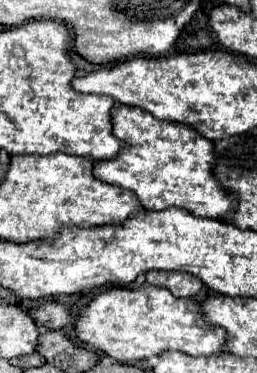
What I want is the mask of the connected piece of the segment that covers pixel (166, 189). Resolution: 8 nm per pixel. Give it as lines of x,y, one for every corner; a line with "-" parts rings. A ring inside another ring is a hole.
115,105
111,109
111,125
113,135
125,141
125,147
117,157
93,163
95,179
133,191
147,211
179,207
187,209
195,217
209,219
221,219
225,213
233,211
235,199
217,185
217,179
211,173
213,143
195,133
195,129
157,121
151,113
125,105

